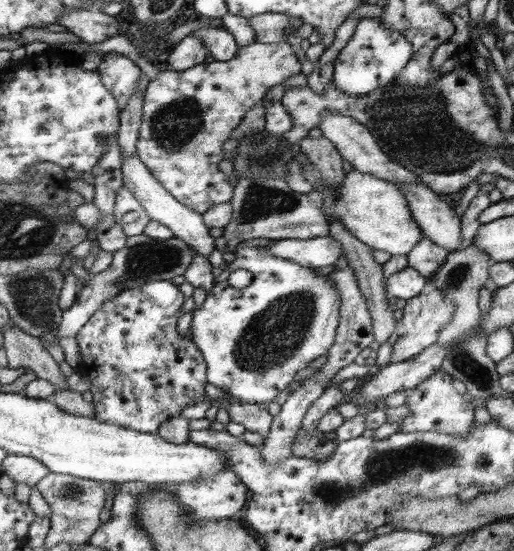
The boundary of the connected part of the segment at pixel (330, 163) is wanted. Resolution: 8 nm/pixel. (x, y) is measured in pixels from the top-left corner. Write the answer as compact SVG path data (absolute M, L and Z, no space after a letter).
M304 136L299 141L300 152L304 152L311 164L321 173L321 178L329 185L335 185L345 178L344 163L335 145L324 136L310 138Z

